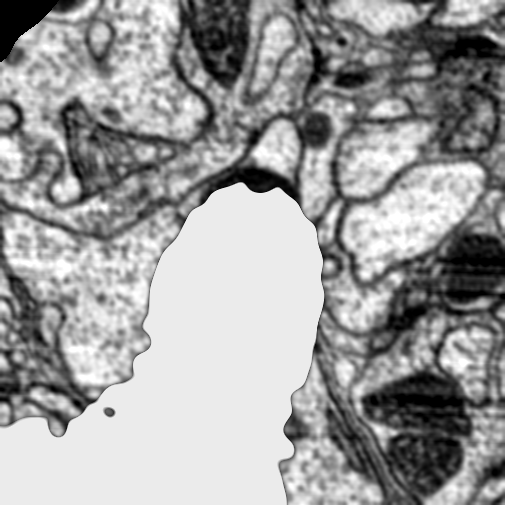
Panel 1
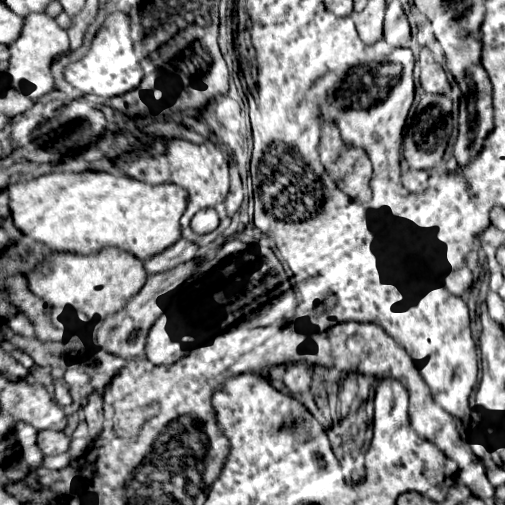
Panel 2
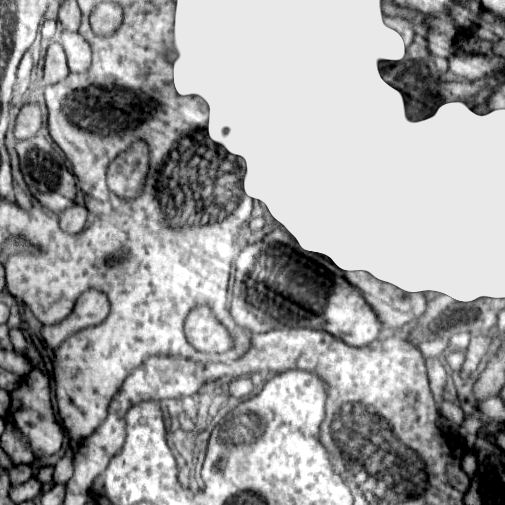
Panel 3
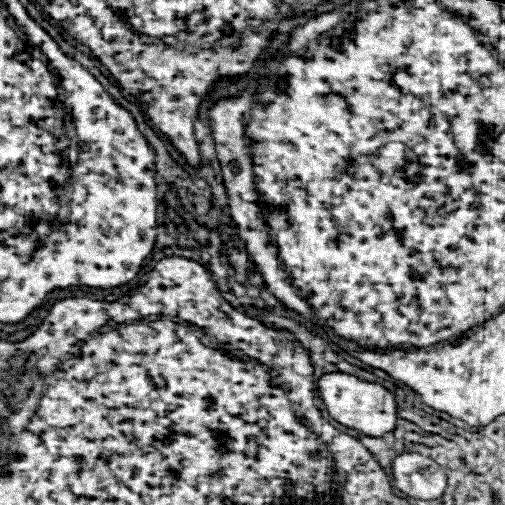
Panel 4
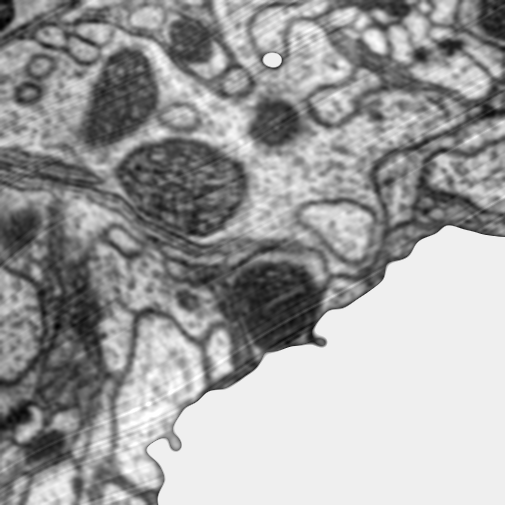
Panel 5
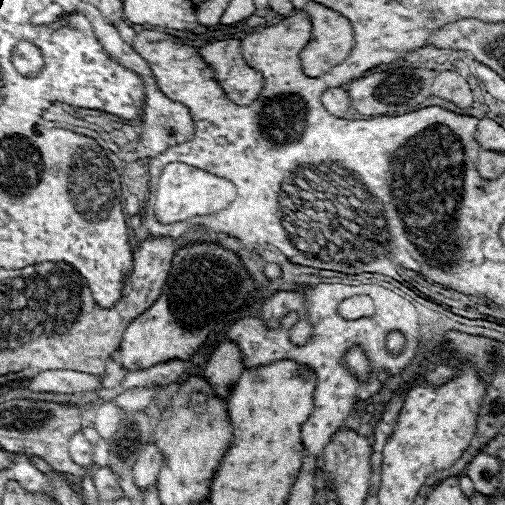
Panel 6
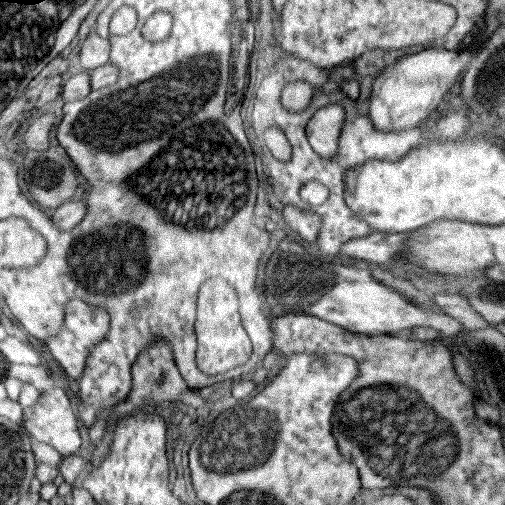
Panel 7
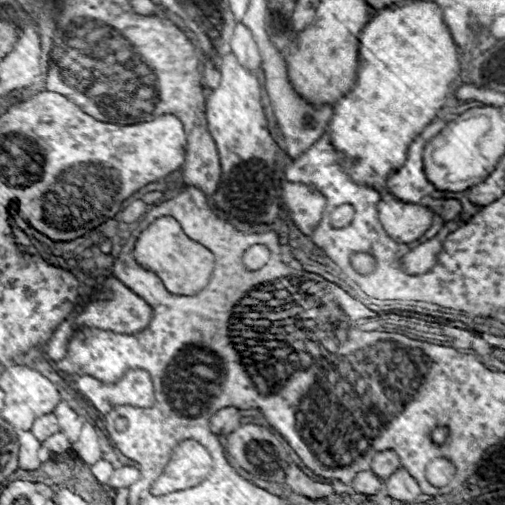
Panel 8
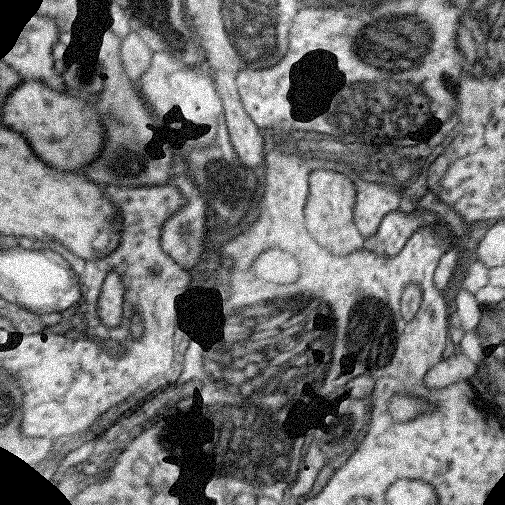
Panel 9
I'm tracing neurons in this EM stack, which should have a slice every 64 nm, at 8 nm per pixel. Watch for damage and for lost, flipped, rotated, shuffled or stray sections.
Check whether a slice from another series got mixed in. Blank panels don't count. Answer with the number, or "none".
4

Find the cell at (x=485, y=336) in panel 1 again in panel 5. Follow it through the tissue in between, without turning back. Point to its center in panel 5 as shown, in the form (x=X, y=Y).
(x=6, y=315)

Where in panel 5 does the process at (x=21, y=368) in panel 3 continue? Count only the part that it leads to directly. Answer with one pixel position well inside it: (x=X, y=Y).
(x=402, y=53)

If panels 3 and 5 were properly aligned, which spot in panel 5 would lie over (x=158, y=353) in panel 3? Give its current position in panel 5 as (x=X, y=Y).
(x=374, y=177)

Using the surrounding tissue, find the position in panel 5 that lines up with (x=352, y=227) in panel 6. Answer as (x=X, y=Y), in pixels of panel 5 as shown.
(x=161, y=181)

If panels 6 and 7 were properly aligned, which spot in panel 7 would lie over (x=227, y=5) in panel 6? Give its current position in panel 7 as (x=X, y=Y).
(x=17, y=361)

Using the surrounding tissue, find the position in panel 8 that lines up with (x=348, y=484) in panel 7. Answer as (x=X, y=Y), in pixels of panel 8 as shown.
(x=47, y=97)

